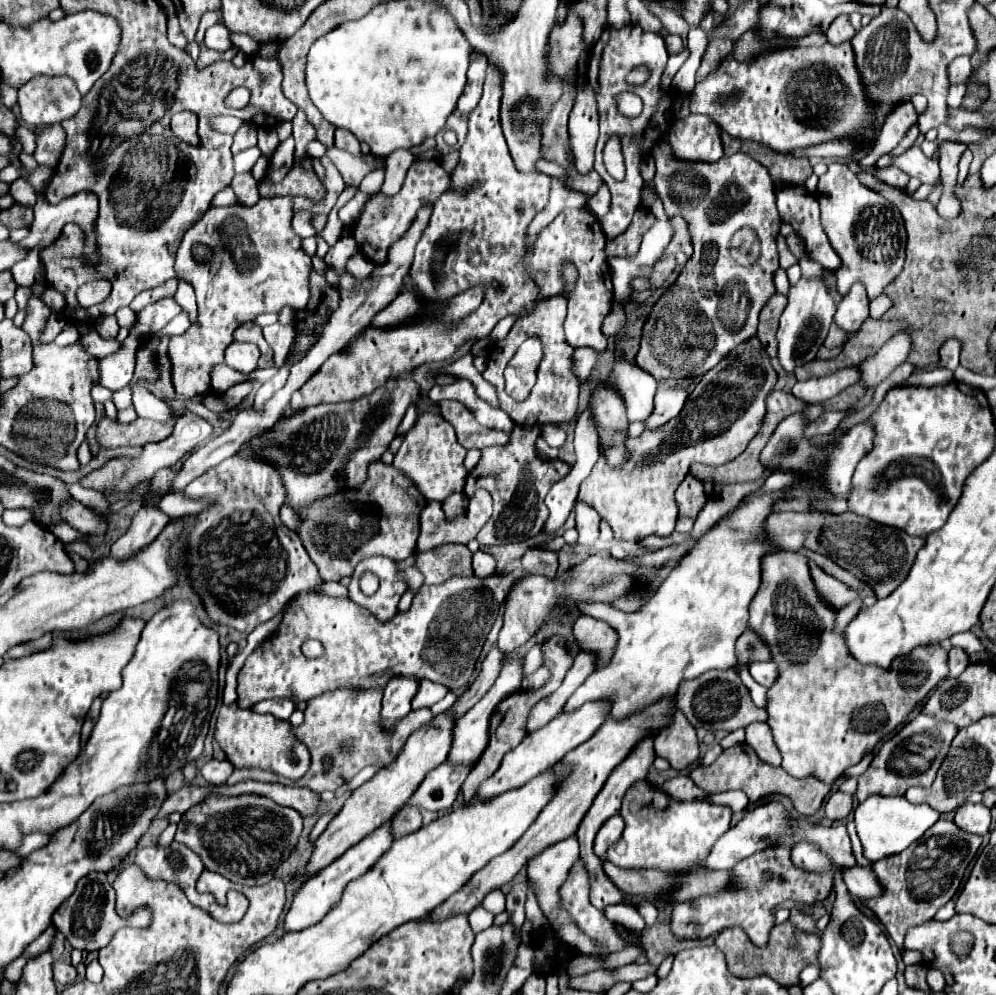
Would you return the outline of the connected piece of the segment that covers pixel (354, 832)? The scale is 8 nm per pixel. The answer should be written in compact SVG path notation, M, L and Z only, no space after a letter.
M447 717L435 719L435 723L421 727L417 733L413 733L407 739L397 761L383 767L373 779L357 787L351 793L351 797L345 801L343 809L331 819L327 829L315 841L311 859L307 863L307 877L317 875L321 869L331 865L337 857L341 857L347 849L363 841L373 829L379 829L385 821L389 821L389 817L395 817L399 809L409 803L409 799L413 797L425 775L447 759L451 747L451 735L453 735L453 721L449 721Z

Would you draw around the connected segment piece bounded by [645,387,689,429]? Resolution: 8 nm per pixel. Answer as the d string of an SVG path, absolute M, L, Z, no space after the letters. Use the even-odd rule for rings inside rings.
M671 387L671 389L659 389L655 395L655 409L651 417L645 421L647 429L657 429L681 413L681 407L685 407L685 401L689 397L689 389L685 387Z

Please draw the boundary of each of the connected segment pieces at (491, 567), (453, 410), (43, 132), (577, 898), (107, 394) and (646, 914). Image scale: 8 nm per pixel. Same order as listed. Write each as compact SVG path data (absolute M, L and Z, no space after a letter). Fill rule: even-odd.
M485 551L473 553L473 571L477 577L487 577L495 573L495 557Z
M441 401L439 411L453 425L457 439L465 449L485 449L509 443L511 433L501 433L499 429L485 429L485 425L481 425L473 417L473 413L469 413L469 409L459 401Z
M61 123L35 129L35 137L37 137L37 149L33 153L35 161L39 165L55 167L59 163L59 157L61 157L63 145L65 145L65 131L63 131Z
M577 859L575 863L573 863L573 869L569 869L569 877L565 879L565 883L559 887L559 905L561 905L561 909L565 909L569 915L571 915L571 919L575 921L575 925L587 935L587 937L591 937L599 947L603 947L603 949L609 949L609 951L621 951L621 949L625 949L629 943L625 941L625 937L621 935L621 931L619 931L619 923L615 923L615 921L611 921L611 919L607 919L605 917L605 913L601 911L601 909L595 909L593 905L591 905L591 901L589 901L589 873L587 873L587 869L585 869L585 863L581 863L581 859Z
M95 385L95 387L91 389L91 397L93 397L95 403L105 403L105 401L113 399L113 391L111 391L111 389L107 391L103 385Z
M650 902L640 904L637 909L643 917L646 927L654 925L657 920L658 911Z

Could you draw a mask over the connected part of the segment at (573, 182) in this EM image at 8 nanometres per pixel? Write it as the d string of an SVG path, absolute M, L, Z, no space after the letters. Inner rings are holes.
M577 171L567 173L567 181L569 181L571 187L581 189L581 191L585 191L589 195L593 195L603 185L603 179L601 179L601 175L597 171L591 171L589 175L579 175Z

